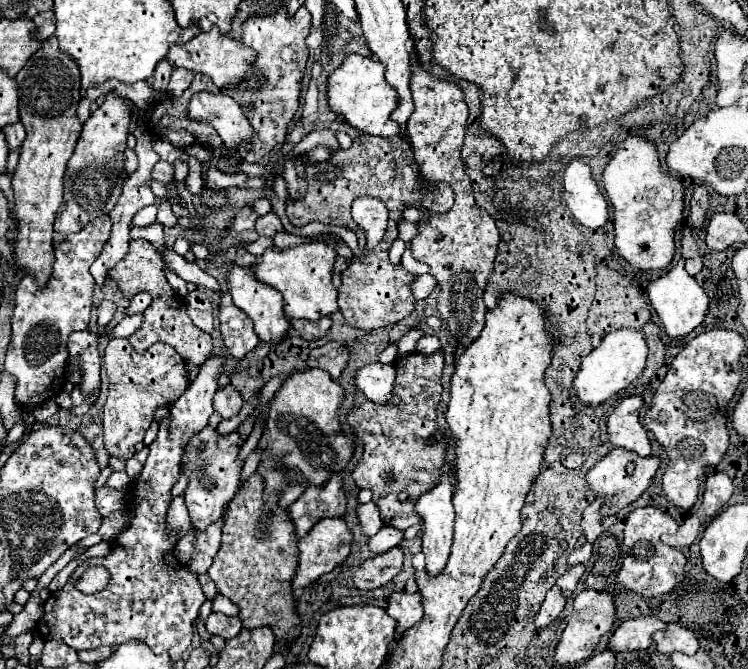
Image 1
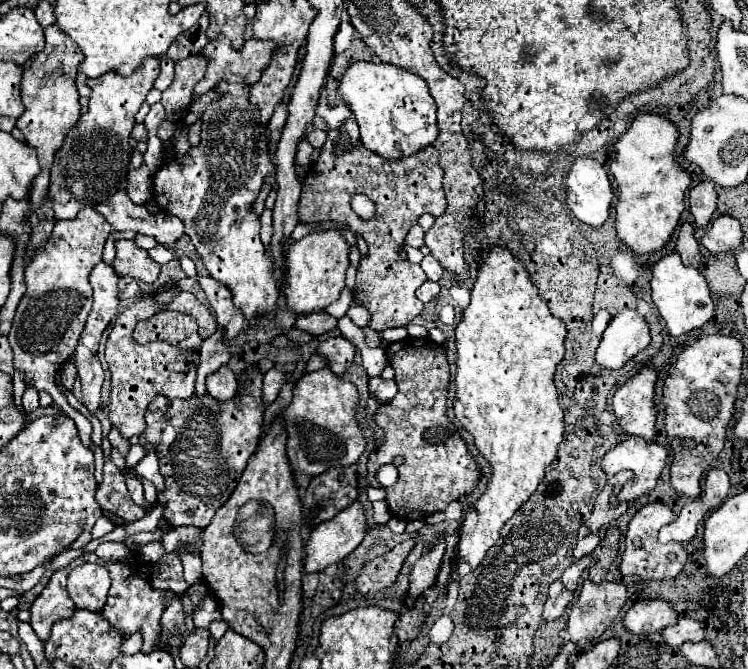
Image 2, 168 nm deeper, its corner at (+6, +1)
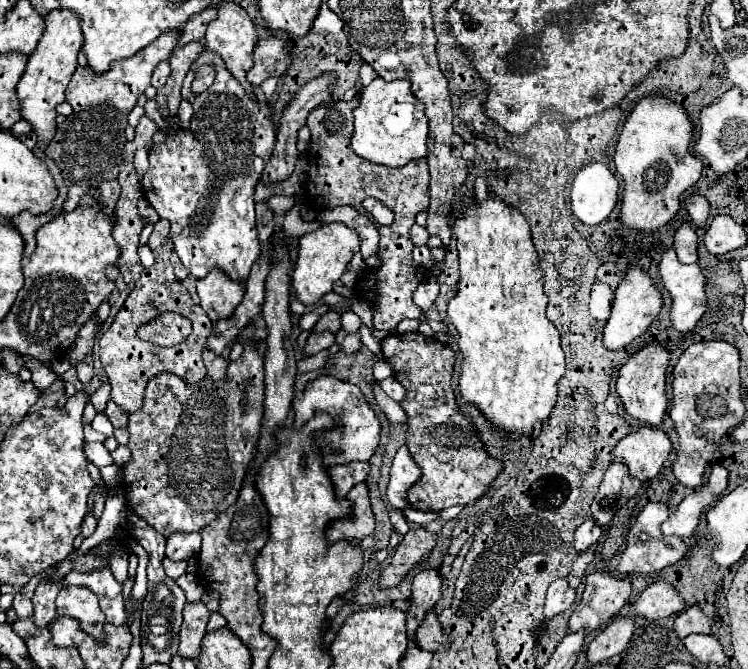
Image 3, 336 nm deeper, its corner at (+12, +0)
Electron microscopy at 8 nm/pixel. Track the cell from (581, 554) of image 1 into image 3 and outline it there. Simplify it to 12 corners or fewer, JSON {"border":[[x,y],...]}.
{"border":[[592,518],[576,528],[574,548],[588,550],[602,534]]}

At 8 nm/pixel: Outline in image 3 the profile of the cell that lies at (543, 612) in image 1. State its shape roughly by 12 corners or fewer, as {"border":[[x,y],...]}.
{"border":[[564,578],[548,586],[544,616],[568,610],[576,590]]}

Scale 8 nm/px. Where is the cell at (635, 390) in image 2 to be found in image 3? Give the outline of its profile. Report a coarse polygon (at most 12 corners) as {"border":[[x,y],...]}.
{"border":[[650,344],[620,368],[624,412],[658,426],[668,352]]}

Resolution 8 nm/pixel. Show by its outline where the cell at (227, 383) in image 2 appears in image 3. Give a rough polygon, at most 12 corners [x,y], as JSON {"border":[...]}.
{"border":[[204,350],[206,376],[226,378],[228,362],[210,350]]}

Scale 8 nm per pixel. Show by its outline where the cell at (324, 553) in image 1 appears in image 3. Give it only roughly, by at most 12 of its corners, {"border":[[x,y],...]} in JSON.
{"border":[[364,482],[348,492],[352,518],[338,518],[324,532],[330,544],[358,542],[374,532]]}

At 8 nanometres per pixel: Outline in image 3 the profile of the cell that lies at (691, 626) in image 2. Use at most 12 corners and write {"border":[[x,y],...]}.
{"border":[[698,606],[682,610],[674,620],[680,640],[692,632],[710,634],[710,622]]}

